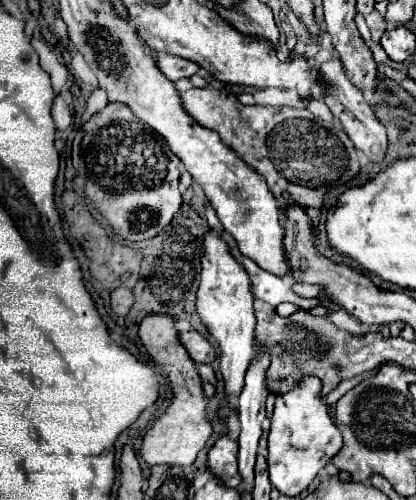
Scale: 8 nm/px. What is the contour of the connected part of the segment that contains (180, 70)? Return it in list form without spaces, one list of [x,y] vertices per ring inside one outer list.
[[[157,56],[157,64],[159,64],[159,70],[171,80],[171,82],[177,82],[179,78],[189,78],[193,76],[199,66],[195,62],[189,62],[185,58],[179,58],[179,56]]]

